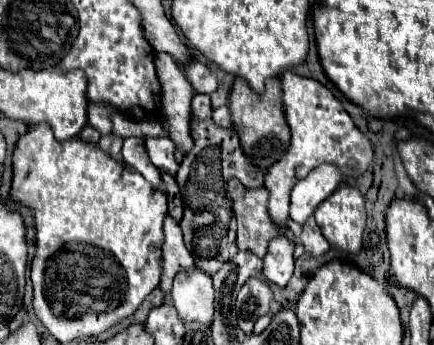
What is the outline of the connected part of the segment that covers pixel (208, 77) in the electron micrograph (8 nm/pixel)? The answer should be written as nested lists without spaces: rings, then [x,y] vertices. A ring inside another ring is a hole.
[[[192,61],[182,69],[182,73],[198,93],[214,93],[218,89],[218,77],[204,63]]]

